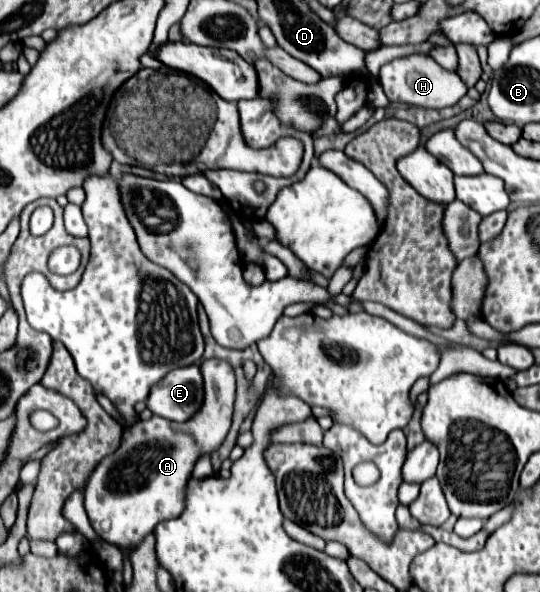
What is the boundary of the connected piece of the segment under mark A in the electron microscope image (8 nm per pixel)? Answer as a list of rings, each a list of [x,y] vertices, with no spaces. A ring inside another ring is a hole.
[[[206,359],[200,365],[200,371],[204,379],[204,407],[200,407],[200,411],[196,411],[192,419],[184,423],[174,423],[170,419],[152,415],[148,421],[138,421],[128,429],[124,427],[118,449],[112,455],[104,457],[88,477],[88,483],[84,487],[84,509],[88,513],[92,529],[104,541],[122,547],[126,551],[132,551],[144,541],[148,533],[154,531],[154,527],[160,521],[178,517],[184,511],[184,495],[196,461],[202,455],[212,455],[226,439],[232,421],[232,405],[234,405],[234,391],[236,391],[234,371],[226,361],[220,359]]]

